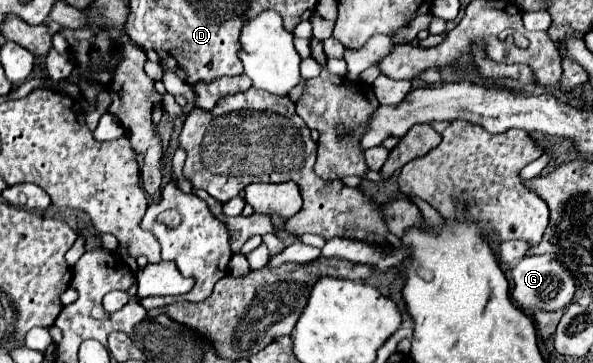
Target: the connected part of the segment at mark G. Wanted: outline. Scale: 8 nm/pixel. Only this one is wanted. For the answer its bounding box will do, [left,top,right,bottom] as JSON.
[511,254,575,314]

